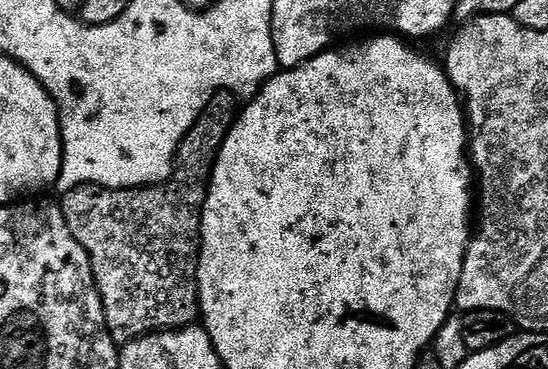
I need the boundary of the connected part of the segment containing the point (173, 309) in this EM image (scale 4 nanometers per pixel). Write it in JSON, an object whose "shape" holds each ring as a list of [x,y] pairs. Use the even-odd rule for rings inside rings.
{"shape":[[[215,92],[210,102],[206,102],[202,114],[198,114],[194,126],[190,126],[184,135],[184,141],[176,151],[172,177],[162,184],[147,188],[99,188],[96,184],[81,184],[79,188],[63,193],[66,226],[70,226],[70,234],[74,234],[90,258],[92,278],[104,307],[104,326],[118,346],[147,336],[149,332],[179,330],[197,323],[200,314],[196,285],[196,268],[200,264],[200,217],[204,199],[208,197],[212,168],[237,115],[237,97],[230,92]]]}

